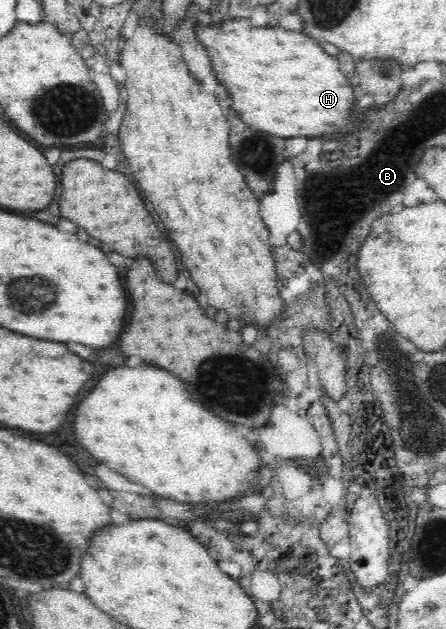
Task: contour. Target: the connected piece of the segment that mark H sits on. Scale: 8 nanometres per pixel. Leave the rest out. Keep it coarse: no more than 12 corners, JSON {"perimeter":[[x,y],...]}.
{"perimeter":[[195,26],[247,126],[355,130],[353,86],[309,36]]}

